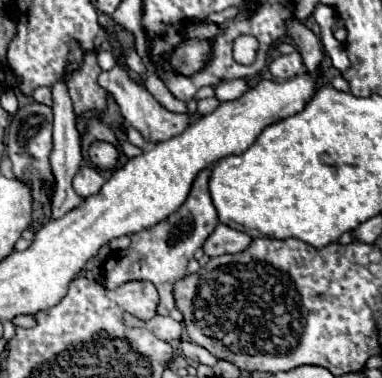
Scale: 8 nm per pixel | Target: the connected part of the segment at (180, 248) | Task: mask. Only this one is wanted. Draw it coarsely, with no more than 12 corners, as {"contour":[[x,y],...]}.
{"contour":[[209,170],[177,212],[131,236],[103,266],[105,288],[157,286],[167,316],[173,284],[217,228]]}

